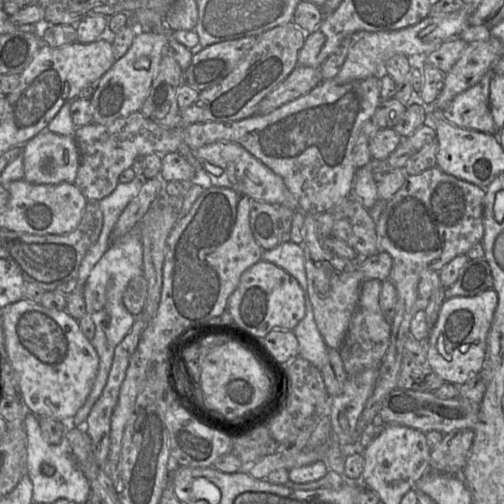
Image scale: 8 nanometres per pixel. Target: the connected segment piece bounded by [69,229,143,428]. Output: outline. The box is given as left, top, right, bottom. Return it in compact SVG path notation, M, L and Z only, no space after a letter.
M132 229L123 237L112 241L109 249L103 254L89 273L82 288L86 313L94 321L96 330L91 340L99 356L99 368L92 390L76 415L69 421L73 428L83 428L92 407L101 396L107 383L116 346L130 332L136 317L123 304L123 294L128 283L136 276L143 275L143 245L140 233Z

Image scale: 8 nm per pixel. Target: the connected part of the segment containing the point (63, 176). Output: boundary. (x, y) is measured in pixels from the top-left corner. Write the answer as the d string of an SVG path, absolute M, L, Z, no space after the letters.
M43 130L22 146L24 178L32 184L74 183L79 151L72 136Z

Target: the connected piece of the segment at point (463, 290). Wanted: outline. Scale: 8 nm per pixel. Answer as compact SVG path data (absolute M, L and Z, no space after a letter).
M469 259L461 269L456 282L445 288L445 298L475 296L493 288L493 277L488 262L484 259Z

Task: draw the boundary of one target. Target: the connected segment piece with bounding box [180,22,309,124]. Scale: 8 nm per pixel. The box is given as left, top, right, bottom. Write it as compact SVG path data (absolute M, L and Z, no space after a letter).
M290 22L257 36L255 45L221 82L200 91L192 105L180 110L181 123L232 122L256 114L260 102L298 66L298 55L308 35Z

